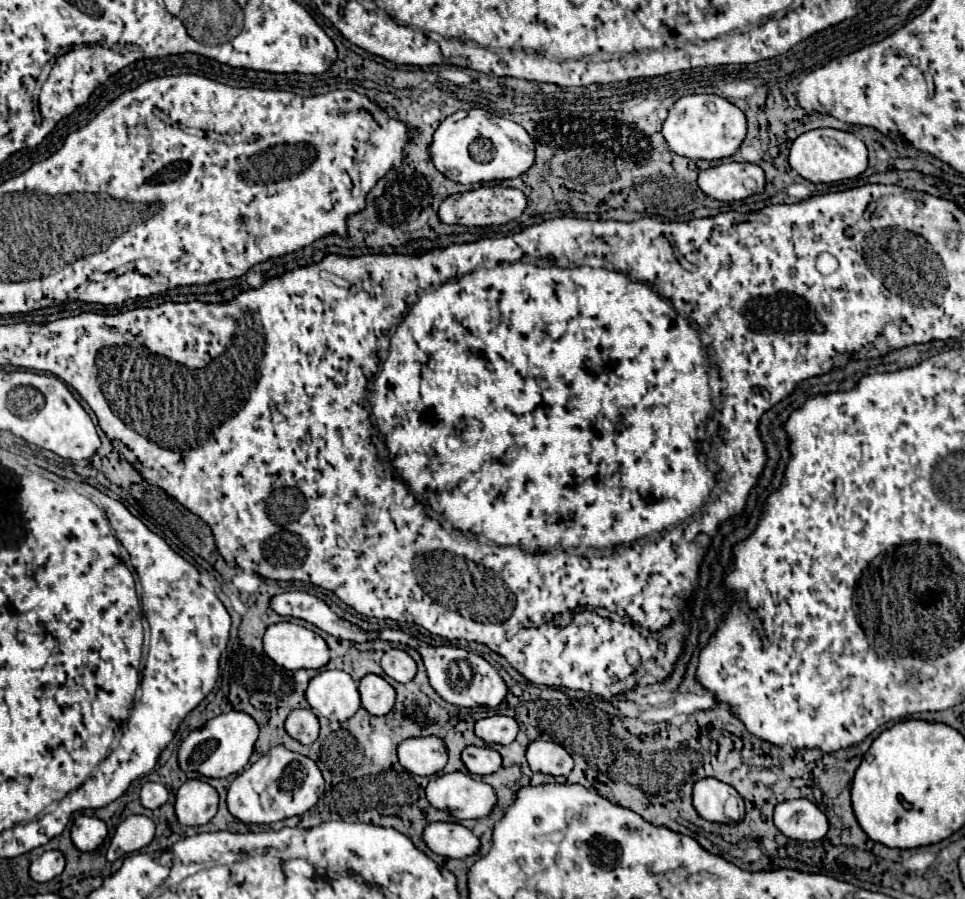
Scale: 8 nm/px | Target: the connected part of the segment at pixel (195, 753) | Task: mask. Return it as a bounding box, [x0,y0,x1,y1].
[179,712,259,778]

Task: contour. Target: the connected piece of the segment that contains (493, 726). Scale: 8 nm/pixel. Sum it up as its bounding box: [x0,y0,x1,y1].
[475,716,517,744]

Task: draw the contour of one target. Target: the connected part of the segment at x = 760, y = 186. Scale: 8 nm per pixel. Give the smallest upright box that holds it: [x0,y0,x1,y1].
[697,162,765,202]

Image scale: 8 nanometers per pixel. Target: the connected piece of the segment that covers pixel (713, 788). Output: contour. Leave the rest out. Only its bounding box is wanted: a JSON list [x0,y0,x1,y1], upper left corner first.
[693,778,739,824]

